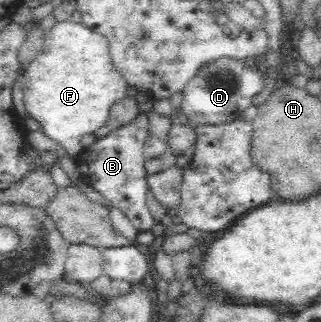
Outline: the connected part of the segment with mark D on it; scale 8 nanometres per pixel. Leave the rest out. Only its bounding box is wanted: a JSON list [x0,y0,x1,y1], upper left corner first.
[182,56,265,127]

